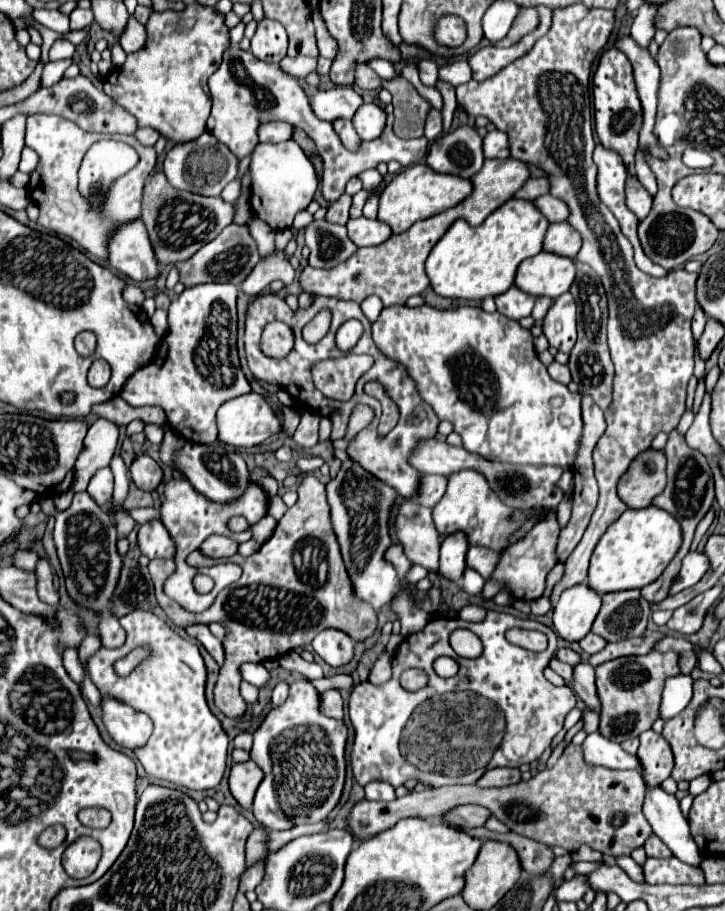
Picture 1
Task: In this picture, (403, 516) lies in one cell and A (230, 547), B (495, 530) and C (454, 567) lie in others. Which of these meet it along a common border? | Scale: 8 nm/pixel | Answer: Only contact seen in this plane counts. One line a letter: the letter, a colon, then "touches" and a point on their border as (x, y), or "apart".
A: apart
B: touches (434, 523)
C: touches (439, 556)

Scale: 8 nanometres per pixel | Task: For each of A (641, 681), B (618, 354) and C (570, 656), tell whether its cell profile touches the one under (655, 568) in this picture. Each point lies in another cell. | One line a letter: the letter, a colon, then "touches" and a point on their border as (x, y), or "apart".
A: apart
B: touches (596, 544)
C: apart

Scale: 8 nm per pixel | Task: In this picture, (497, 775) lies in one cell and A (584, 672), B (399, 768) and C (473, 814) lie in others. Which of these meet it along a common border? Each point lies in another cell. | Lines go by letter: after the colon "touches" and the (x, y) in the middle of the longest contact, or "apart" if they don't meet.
A: apart
B: touches (496, 767)
C: apart

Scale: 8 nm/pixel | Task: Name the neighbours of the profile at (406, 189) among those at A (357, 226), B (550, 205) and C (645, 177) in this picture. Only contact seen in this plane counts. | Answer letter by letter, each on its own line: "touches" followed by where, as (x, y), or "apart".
A: touches (386, 224)
B: apart
C: apart

